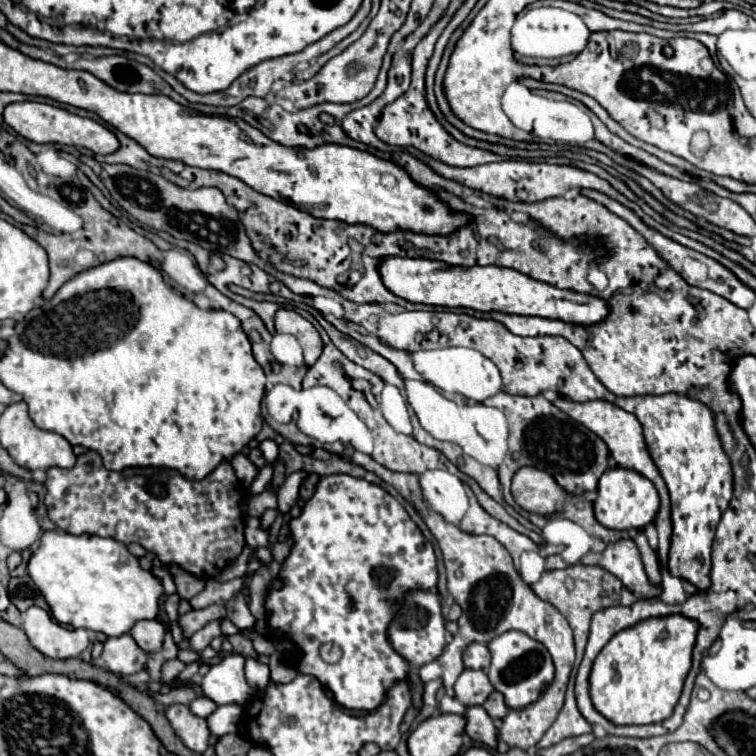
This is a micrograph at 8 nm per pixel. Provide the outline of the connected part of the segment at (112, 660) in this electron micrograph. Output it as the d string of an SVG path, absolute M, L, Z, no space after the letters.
M129 633L107 639L103 655L101 655L107 669L113 673L119 673L119 675L133 675L133 673L145 669L147 657L149 655L145 651L141 651L141 647L135 647L135 639Z

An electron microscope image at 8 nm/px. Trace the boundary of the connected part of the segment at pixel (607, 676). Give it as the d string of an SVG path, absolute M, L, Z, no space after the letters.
M663 615L613 635L597 655L589 677L595 709L617 725L647 725L667 719L691 669L697 627L699 623L685 615Z

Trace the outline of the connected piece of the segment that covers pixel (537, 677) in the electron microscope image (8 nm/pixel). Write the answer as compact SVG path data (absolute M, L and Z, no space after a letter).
M507 631L503 635L497 635L487 647L491 651L491 665L487 669L489 681L499 693L503 693L509 709L523 709L535 703L553 681L555 667L549 651L543 643L531 639L523 631Z

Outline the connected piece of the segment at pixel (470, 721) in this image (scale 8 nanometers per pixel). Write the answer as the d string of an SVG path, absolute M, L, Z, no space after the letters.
M467 707L463 717L467 719L465 733L473 741L479 741L491 749L497 747L497 727L493 725L493 719L487 715L483 707Z

